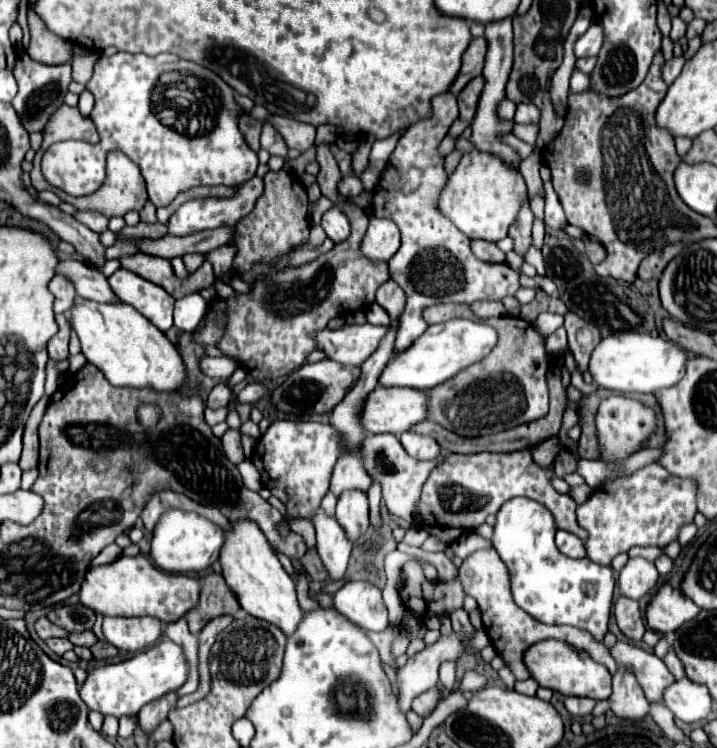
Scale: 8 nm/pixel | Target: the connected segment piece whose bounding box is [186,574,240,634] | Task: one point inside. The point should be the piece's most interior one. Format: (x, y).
(216, 599)

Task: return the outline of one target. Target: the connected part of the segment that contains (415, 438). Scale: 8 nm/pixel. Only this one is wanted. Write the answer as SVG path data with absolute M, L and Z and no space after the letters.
M404 432L400 436L400 442L406 448L406 452L418 460L436 460L440 456L440 448L438 448L436 440L432 440L430 436Z

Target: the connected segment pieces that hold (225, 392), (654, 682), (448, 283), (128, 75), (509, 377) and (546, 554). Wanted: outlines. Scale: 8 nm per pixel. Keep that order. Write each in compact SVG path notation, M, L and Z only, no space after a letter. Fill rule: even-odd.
M216 384L214 390L210 392L208 400L206 400L206 408L212 408L212 410L218 410L218 408L226 408L228 406L228 400L232 396L232 390L228 384Z
M616 642L612 648L612 656L616 662L634 670L648 702L662 702L664 690L674 682L674 676L656 654L636 648L628 642Z
M448 92L434 96L432 116L418 120L404 132L386 168L382 170L380 182L372 196L374 216L396 218L396 224L402 232L402 246L388 262L390 278L406 294L406 306L400 314L392 356L398 356L398 352L410 348L410 344L426 332L428 324L422 318L424 308L446 302L472 304L476 300L502 300L520 288L518 272L514 272L508 264L490 264L476 258L470 250L472 240L436 210L434 202L448 180L444 156L438 152L438 146L456 118L456 98Z
M116 52L110 58L98 58L94 66L94 76L86 84L86 88L94 94L96 104L90 114L96 130L100 134L98 148L122 150L132 162L136 162L146 180L148 198L152 204L168 206L180 192L186 192L194 186L238 186L256 176L258 156L246 144L238 120L244 114L240 104L236 102L236 92L224 84L214 72L182 60L174 54L128 54ZM162 72L194 72L194 76L212 80L222 92L222 106L218 112L218 124L206 136L182 136L174 128L164 126L150 112L150 94L158 82Z
M514 316L484 320L500 334L498 346L478 364L428 390L430 420L458 436L486 436L538 420L548 412L546 372L554 358L546 352L546 336L530 322Z
M512 498L508 500L500 512L496 514L494 534L492 534L492 546L500 554L502 562L510 570L510 582L512 582L512 594L516 604L526 610L532 618L544 624L572 624L578 628L584 628L588 632L594 632L596 640L602 640L608 632L608 618L612 608L612 594L614 594L614 572L610 566L600 566L586 560L572 560L558 552L554 544L556 534L554 516L548 508L542 504L530 500L530 498Z

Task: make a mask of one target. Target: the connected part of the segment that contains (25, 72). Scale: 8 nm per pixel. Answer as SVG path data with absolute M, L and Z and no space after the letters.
M24 54L16 62L14 76L16 76L16 82L18 82L18 94L12 100L12 106L18 112L20 122L22 122L22 126L26 126L26 132L30 132L30 134L42 132L46 128L50 116L54 114L54 110L58 110L58 106L64 104L64 96L68 94L68 84L72 82L70 64L68 62L56 64L56 66L38 64Z

